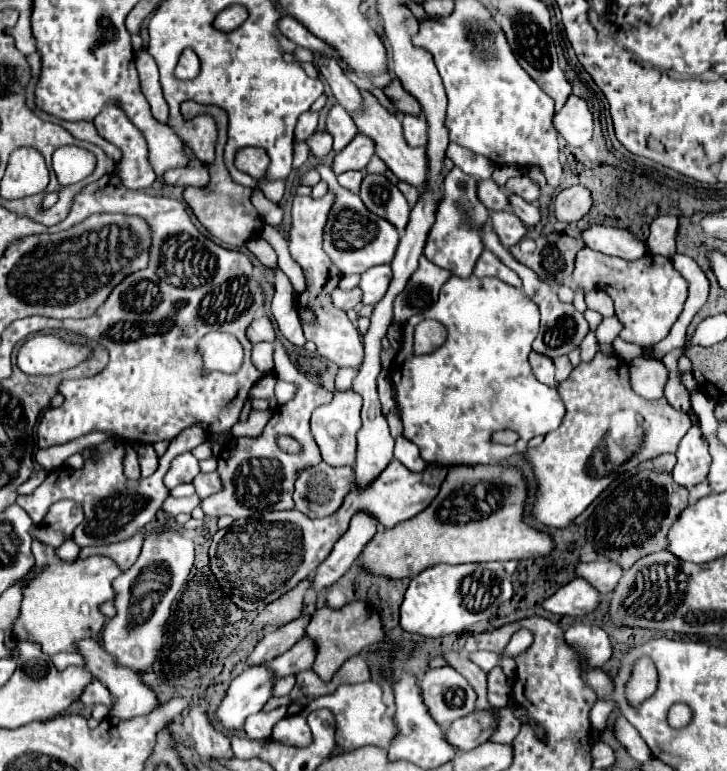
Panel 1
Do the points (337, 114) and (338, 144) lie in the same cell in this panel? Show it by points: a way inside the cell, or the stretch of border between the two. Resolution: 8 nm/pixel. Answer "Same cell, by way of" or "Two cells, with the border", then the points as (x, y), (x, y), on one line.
Same cell, by way of (347, 138)

